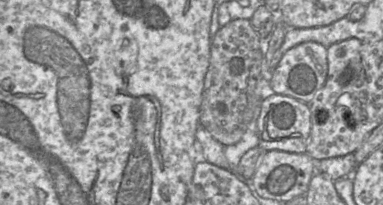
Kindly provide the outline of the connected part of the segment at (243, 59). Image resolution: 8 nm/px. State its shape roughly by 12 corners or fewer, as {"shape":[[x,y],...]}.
{"shape":[[248,19],[210,38],[199,124],[223,146],[247,130],[263,60]]}

